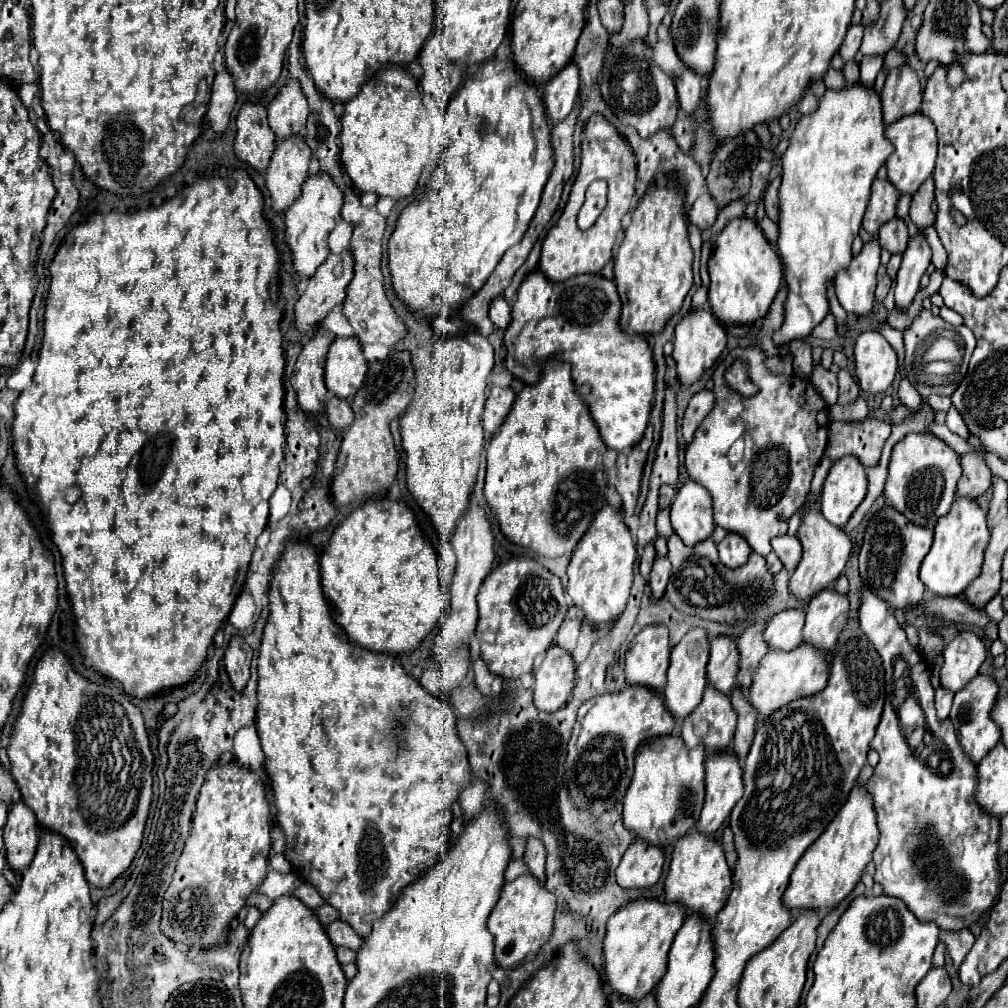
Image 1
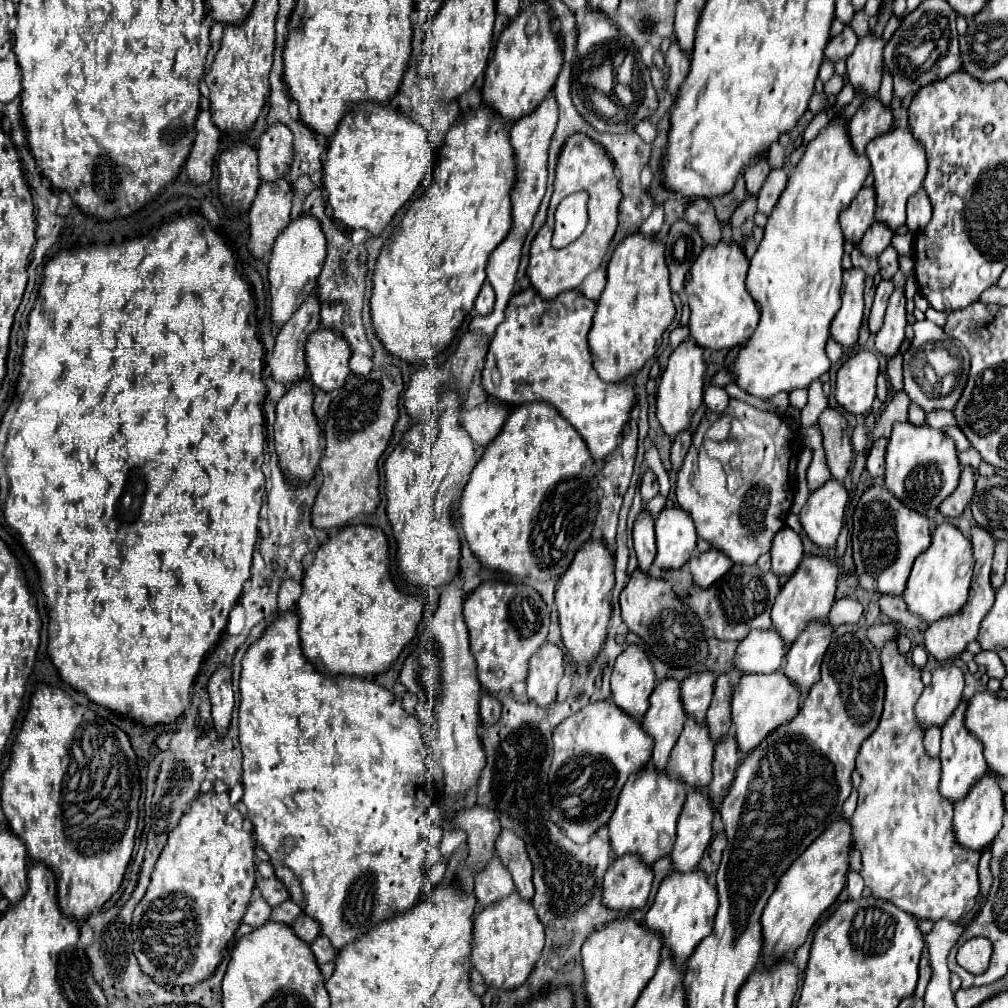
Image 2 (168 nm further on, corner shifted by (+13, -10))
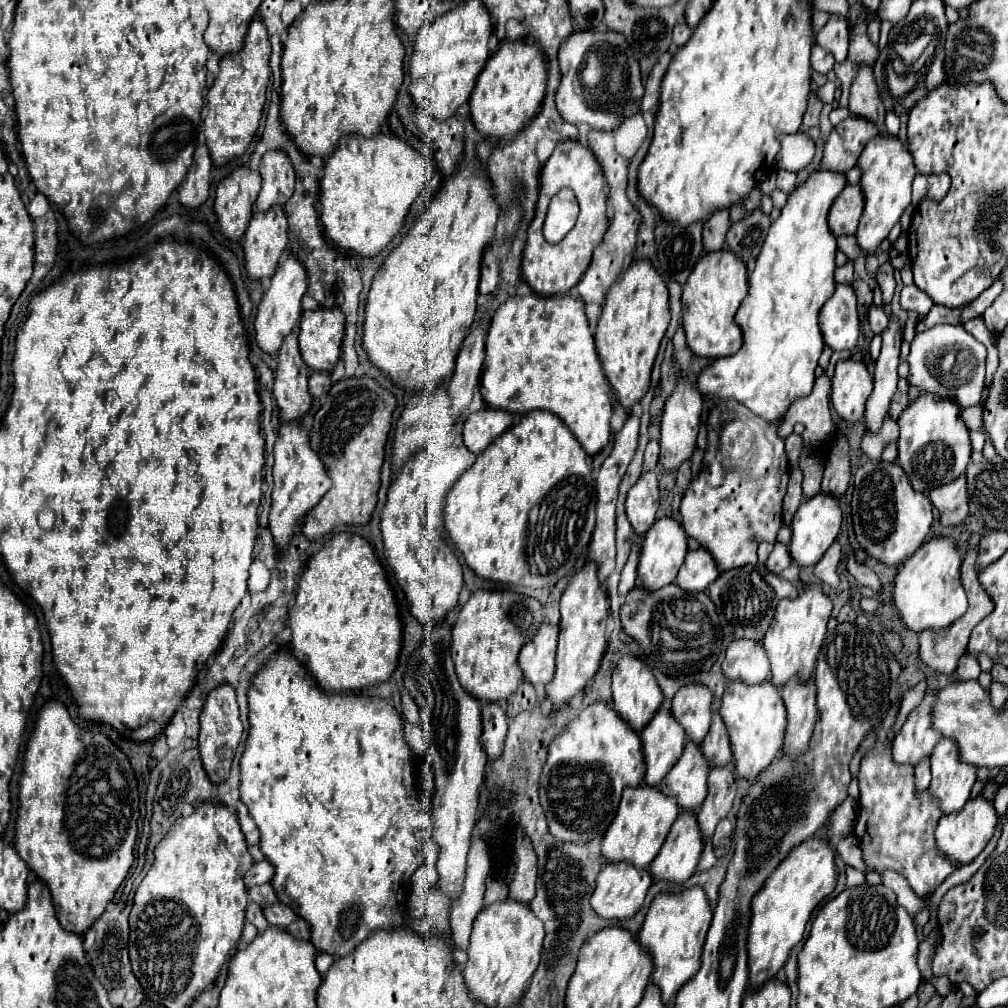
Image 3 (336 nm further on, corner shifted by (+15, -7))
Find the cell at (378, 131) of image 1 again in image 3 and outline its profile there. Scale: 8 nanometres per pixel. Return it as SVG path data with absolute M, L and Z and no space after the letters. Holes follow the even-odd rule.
M379 133L371 139L343 137L329 159L321 181L321 225L339 249L361 257L379 255L403 229L411 203L431 177L429 161L395 135Z

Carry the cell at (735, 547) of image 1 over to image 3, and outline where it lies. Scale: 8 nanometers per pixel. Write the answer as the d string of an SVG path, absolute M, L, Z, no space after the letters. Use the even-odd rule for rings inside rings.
M701 547L687 553L675 583L683 591L705 591L717 577L719 571L717 565L713 563L713 557L709 555L709 551Z

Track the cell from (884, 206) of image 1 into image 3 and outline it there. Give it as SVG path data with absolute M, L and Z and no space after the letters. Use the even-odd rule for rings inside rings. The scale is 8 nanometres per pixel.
M847 185L841 195L833 201L829 209L829 229L835 237L853 235L857 231L861 213L863 213L863 191L859 185Z

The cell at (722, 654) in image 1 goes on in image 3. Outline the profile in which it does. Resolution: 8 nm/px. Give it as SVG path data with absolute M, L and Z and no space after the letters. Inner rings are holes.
M705 685L681 687L671 703L671 715L685 729L687 739L701 745L711 725L713 693Z

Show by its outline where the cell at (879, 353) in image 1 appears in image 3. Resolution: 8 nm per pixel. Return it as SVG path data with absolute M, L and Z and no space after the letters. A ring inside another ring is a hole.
M837 361L831 403L841 419L857 423L863 419L865 401L873 391L873 377L863 361Z

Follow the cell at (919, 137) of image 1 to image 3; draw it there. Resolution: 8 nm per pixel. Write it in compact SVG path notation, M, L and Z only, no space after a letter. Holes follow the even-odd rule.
M891 135L873 137L859 155L857 167L861 171L859 185L865 197L865 209L855 237L857 237L857 245L865 251L865 255L873 255L875 249L887 239L893 225L899 223L903 211L911 203L911 181L917 171L913 157L907 153L903 143Z

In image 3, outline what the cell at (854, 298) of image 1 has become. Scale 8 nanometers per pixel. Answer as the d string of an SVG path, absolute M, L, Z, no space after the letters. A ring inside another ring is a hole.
M837 285L835 293L819 313L823 341L833 351L853 349L859 341L857 299L851 285Z

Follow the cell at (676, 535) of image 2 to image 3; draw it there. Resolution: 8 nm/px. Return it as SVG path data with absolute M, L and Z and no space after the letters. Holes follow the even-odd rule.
M671 517L655 521L649 527L649 531L645 533L645 541L643 541L643 547L639 553L637 577L641 581L641 587L647 591L657 591L657 589L673 583L677 577L677 571L685 559L685 553L687 553L687 535L685 535L681 523Z

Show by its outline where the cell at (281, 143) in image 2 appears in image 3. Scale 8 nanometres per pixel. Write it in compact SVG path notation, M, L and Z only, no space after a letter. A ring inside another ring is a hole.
M271 151L261 161L261 193L255 201L257 211L269 211L293 195L295 171L289 157L283 151Z

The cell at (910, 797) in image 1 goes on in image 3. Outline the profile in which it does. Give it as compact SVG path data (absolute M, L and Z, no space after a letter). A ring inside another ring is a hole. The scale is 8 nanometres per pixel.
M895 703L889 713L885 715L881 727L879 727L879 737L875 749L871 749L863 761L861 761L861 771L859 771L859 807L861 807L861 817L865 817L865 827L859 833L861 837L861 849L865 863L869 871L883 871L883 869L893 869L901 873L911 889L921 897L931 897L933 891L957 869L953 867L951 861L941 857L935 849L935 827L939 817L943 815L941 809L937 807L937 801L929 795L929 791L917 793L915 791L915 775L911 765L893 765L891 759L891 745L885 743L887 731L895 723L899 711L899 703Z

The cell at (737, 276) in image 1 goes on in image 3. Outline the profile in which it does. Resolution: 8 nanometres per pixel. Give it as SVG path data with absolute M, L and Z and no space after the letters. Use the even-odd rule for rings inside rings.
M721 249L717 253L705 253L697 261L681 295L683 305L681 325L685 331L687 345L695 355L719 359L737 353L743 335L739 325L735 323L735 313L745 295L747 295L747 269L737 259L737 255L733 255L727 249Z

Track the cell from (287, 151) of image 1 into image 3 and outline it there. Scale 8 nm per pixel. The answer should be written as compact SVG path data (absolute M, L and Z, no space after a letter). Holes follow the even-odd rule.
M281 207L269 213L253 213L243 239L245 269L253 281L269 279L287 247L287 217Z

